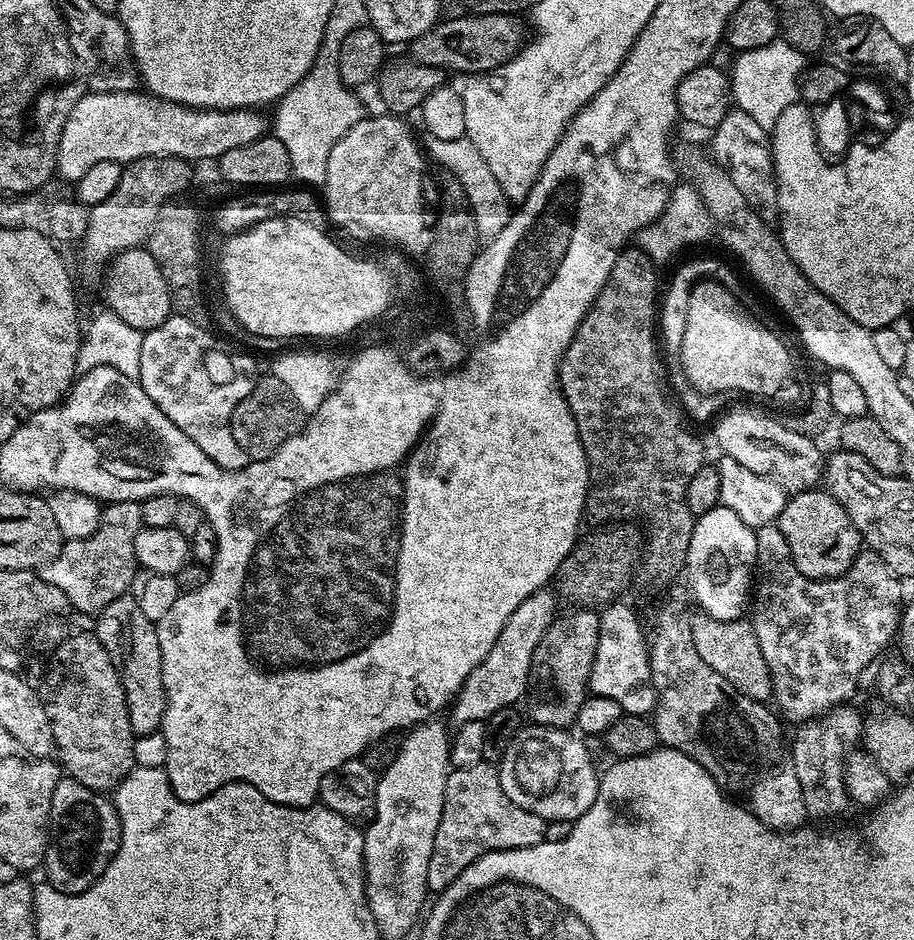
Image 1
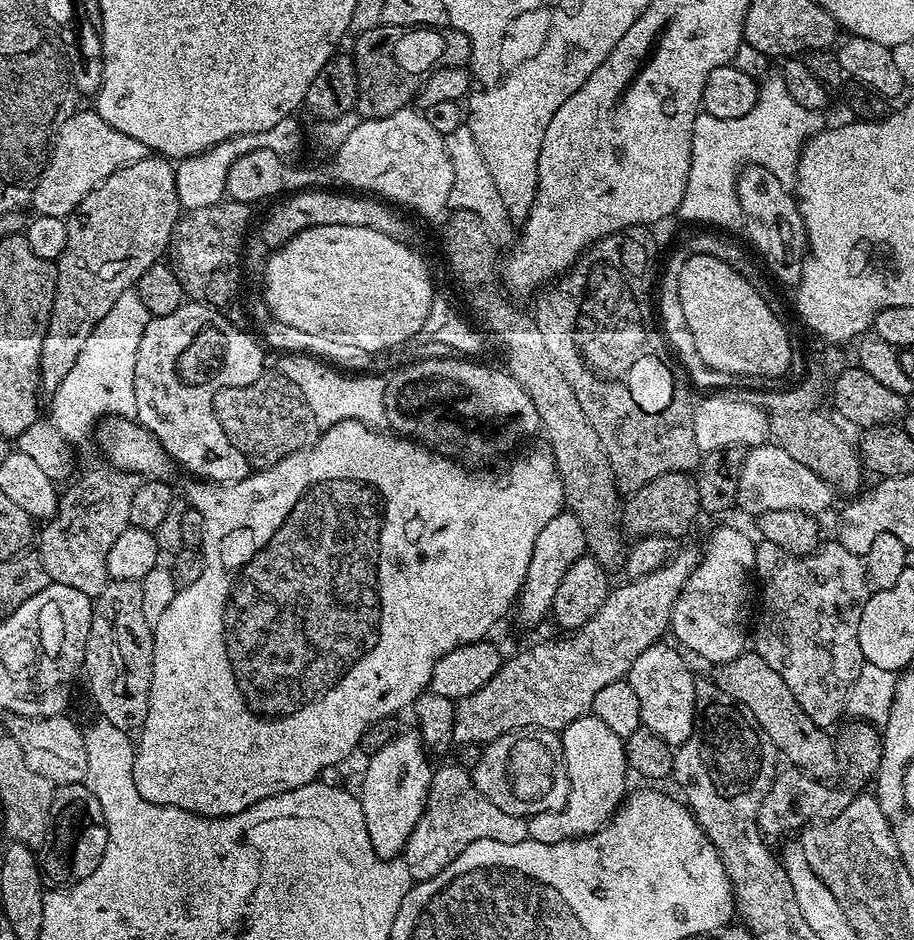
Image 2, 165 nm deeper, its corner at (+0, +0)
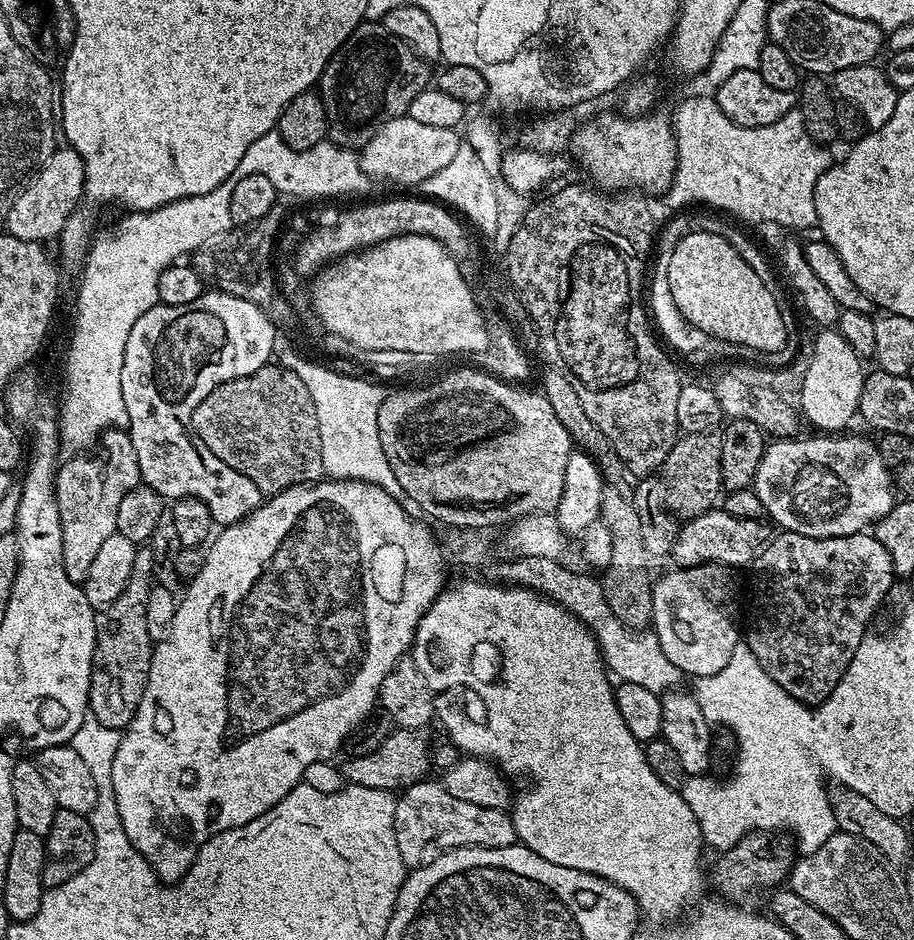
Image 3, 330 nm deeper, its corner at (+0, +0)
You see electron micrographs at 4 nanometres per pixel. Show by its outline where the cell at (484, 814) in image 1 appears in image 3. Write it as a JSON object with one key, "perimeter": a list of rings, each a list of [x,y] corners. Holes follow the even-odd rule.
{"perimeter":[[[432,778],[419,780],[399,793],[394,810],[394,834],[398,838],[398,854],[402,854],[402,862],[408,870],[426,866],[452,848],[501,848],[517,843],[512,817],[505,809],[462,802],[462,798],[454,798],[454,794],[450,794],[450,790],[446,790],[443,783],[436,781],[435,784]]]}

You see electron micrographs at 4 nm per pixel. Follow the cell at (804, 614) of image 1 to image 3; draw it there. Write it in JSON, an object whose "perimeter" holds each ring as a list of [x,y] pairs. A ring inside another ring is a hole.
{"perimeter":[[[871,531],[855,532],[849,536],[810,538],[806,534],[776,533],[756,553],[750,568],[752,580],[752,625],[746,628],[746,642],[762,662],[766,674],[786,690],[786,694],[804,704],[821,704],[838,686],[844,671],[854,658],[854,650],[869,631],[868,623],[884,595],[892,588],[894,569],[892,559]]]}

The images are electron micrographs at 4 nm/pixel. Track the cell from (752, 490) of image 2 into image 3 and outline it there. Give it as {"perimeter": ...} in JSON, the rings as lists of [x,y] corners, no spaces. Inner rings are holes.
{"perimeter":[[[812,434],[816,436],[808,436],[805,440],[801,438],[776,438],[765,447],[762,454],[762,462],[758,462],[758,470],[756,471],[756,479],[754,481],[754,491],[756,497],[762,502],[765,513],[786,532],[797,532],[798,534],[806,534],[810,538],[830,538],[831,536],[849,536],[855,532],[863,532],[871,529],[876,521],[882,519],[884,515],[894,506],[892,500],[892,492],[894,493],[894,485],[892,482],[892,473],[888,471],[886,462],[882,462],[882,454],[879,447],[875,443],[872,444],[864,436],[844,436],[848,434]]]}

